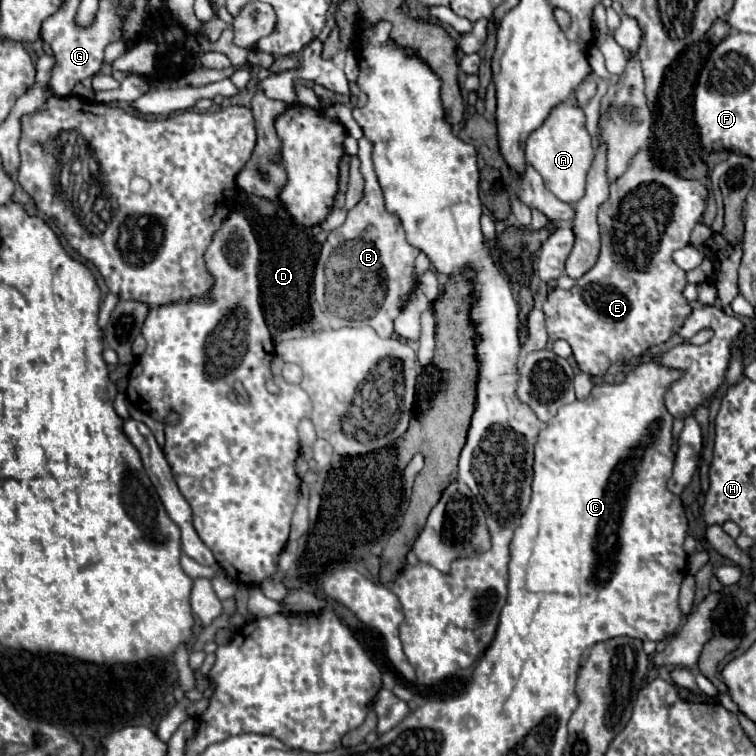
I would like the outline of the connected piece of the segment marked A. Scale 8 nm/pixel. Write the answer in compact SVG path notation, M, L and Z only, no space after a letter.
M564 101L556 105L546 121L530 133L526 141L526 163L530 163L544 179L548 191L552 191L564 203L576 203L584 195L586 173L590 169L594 149L592 137L586 131L586 117L580 105Z

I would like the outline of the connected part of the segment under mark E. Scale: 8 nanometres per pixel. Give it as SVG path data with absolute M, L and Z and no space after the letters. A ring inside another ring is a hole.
M644 147L644 149L634 157L634 161L630 163L628 171L626 171L622 177L618 177L618 179L610 185L610 197L608 197L606 203L600 205L600 213L598 213L600 235L602 235L602 251L600 251L600 257L598 257L596 265L594 265L588 273L584 273L584 275L576 281L576 285L574 285L572 289L560 289L560 287L552 289L552 291L548 293L544 305L542 305L542 311L544 311L544 315L546 315L548 337L550 337L552 341L554 341L554 339L564 339L564 341L568 341L570 347L572 347L574 359L576 359L578 367L580 367L584 373L588 373L588 375L602 375L612 363L628 361L628 359L640 357L640 355L646 353L650 347L666 343L666 341L670 339L672 331L678 331L678 329L680 329L680 325L684 323L684 317L686 317L692 309L690 309L688 301L682 297L682 289L686 287L686 275L684 275L684 271L672 261L672 253L674 253L676 249L682 249L682 247L686 247L686 245L690 243L690 231L692 231L692 227L700 221L700 217L702 217L702 213L704 213L706 195L708 195L706 187L700 185L698 181L682 179L682 177L678 177L678 175L674 175L674 173L670 173L670 171L660 169L660 167L656 165L656 161L652 159L648 147Z

